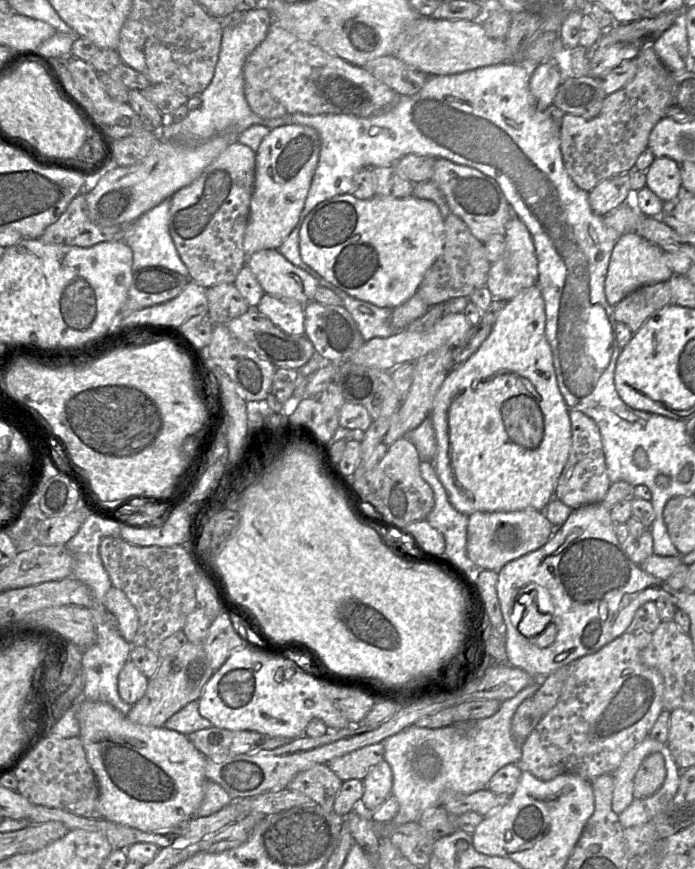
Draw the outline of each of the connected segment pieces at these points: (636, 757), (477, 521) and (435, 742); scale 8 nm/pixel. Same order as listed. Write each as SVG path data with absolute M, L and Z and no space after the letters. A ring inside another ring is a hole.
M646 737L623 757L619 766L614 770L612 809L617 815L622 813L634 799L634 777L642 761L655 752L671 754L667 743L660 743Z
M544 511L474 512L468 516L467 555L479 569L499 570L506 563L544 546L554 529Z
M534 681L514 697L502 701L498 711L490 717L474 722L453 723L452 725L441 728L410 726L382 741L384 746L384 761L389 764L393 774L392 795L399 804L399 810L392 820L393 825L402 825L410 822L418 823L425 810L440 805L440 795L444 791L455 791L468 795L487 789L490 779L499 769L508 764L520 764L522 744L514 739L511 731L511 722L519 705L536 693L539 683L540 681ZM422 750L431 750L440 760L440 771L433 779L424 779L415 770L415 758Z

